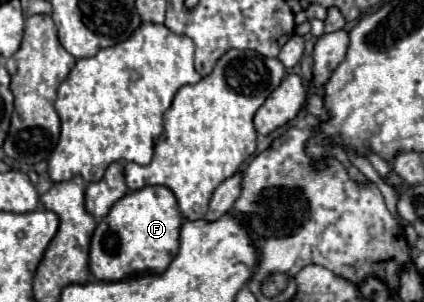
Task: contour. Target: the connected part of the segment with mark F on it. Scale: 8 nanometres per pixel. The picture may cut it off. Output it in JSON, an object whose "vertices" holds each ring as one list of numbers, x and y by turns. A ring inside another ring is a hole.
{"vertices":[[146,186,122,196,98,222,90,242,90,272,98,280,116,282,132,274,164,272,178,252,182,216,166,186]]}

